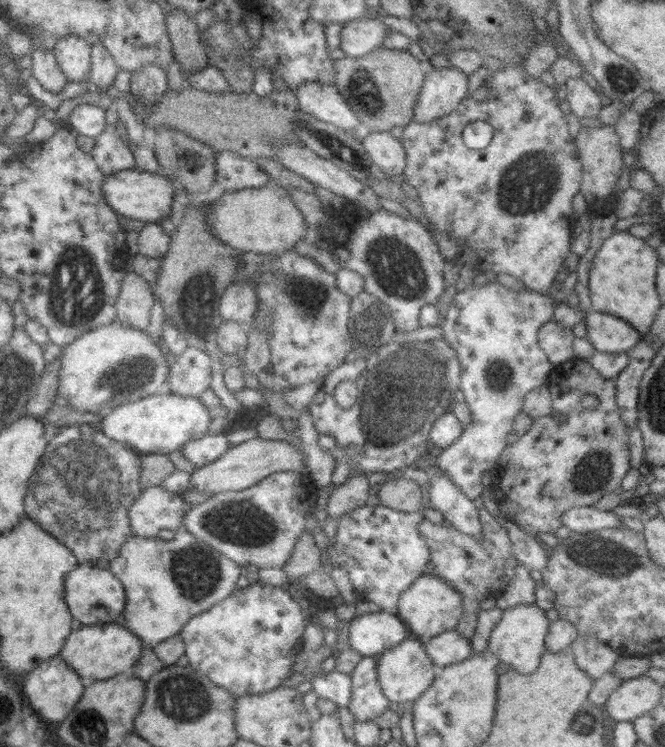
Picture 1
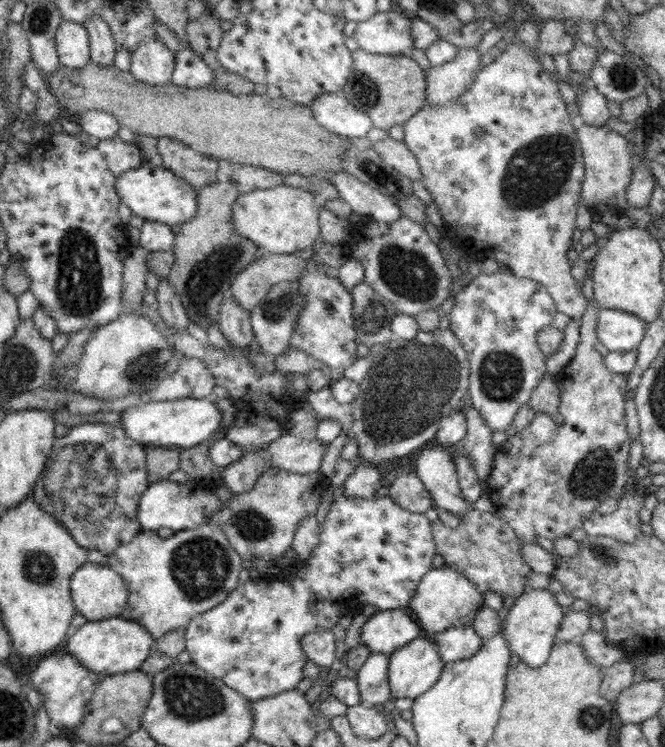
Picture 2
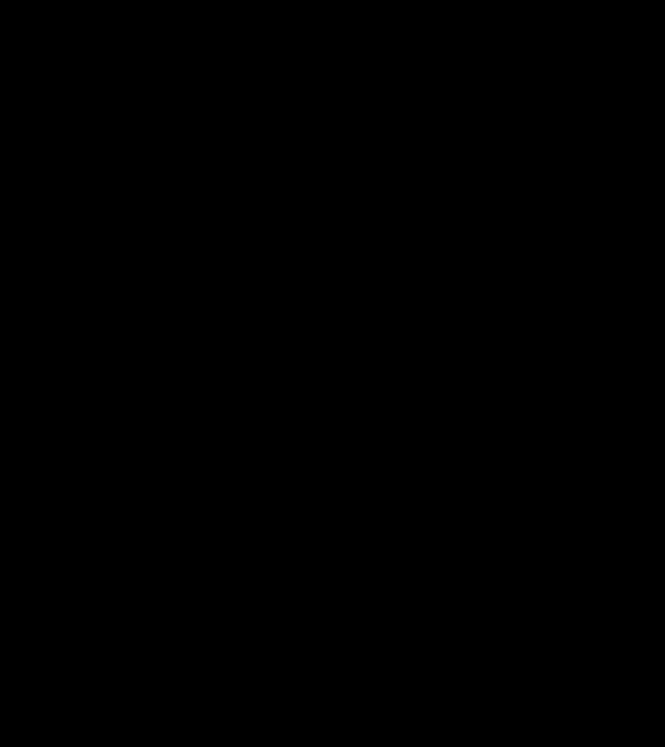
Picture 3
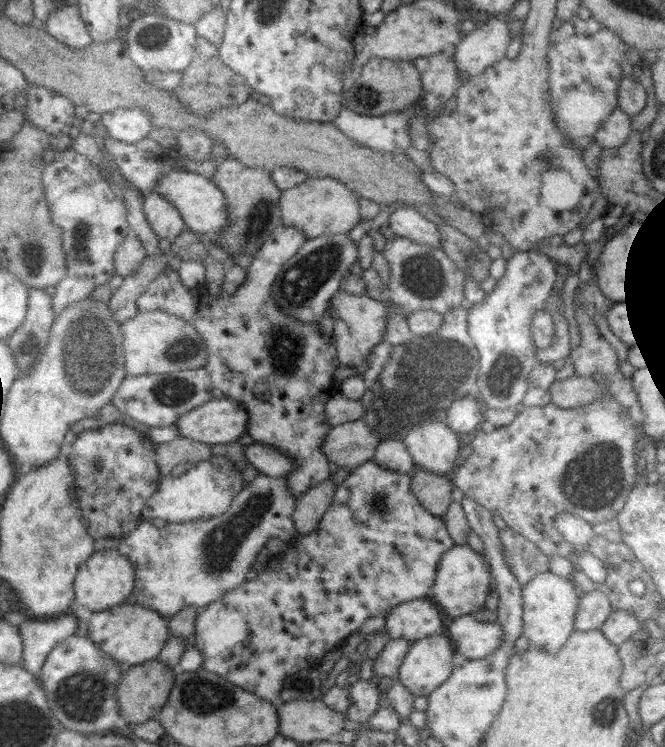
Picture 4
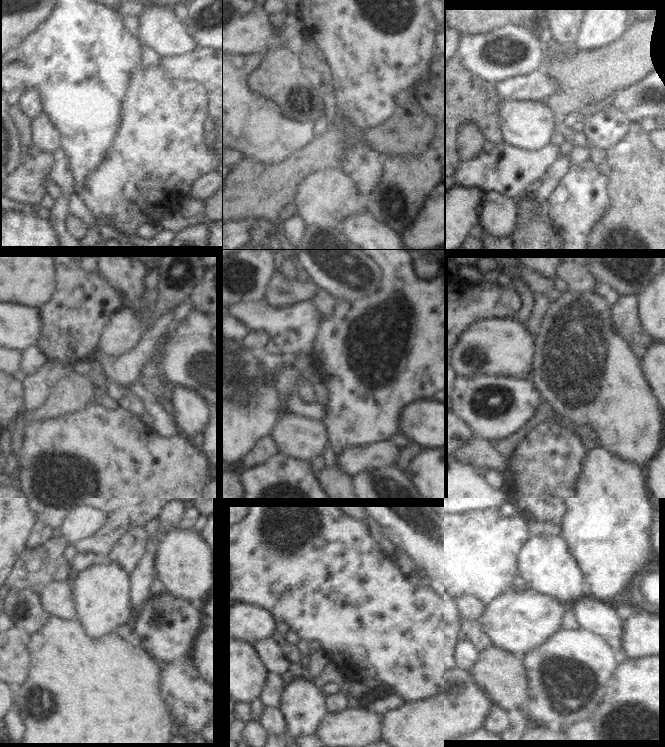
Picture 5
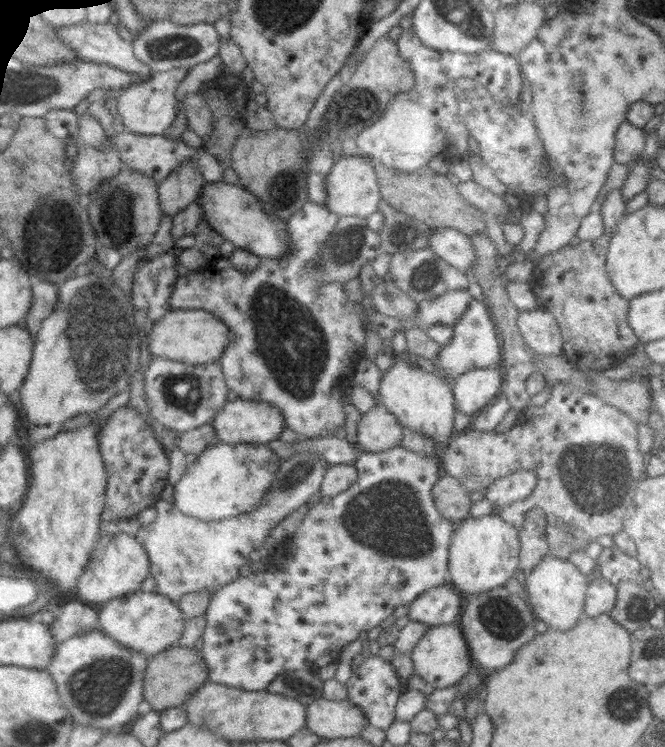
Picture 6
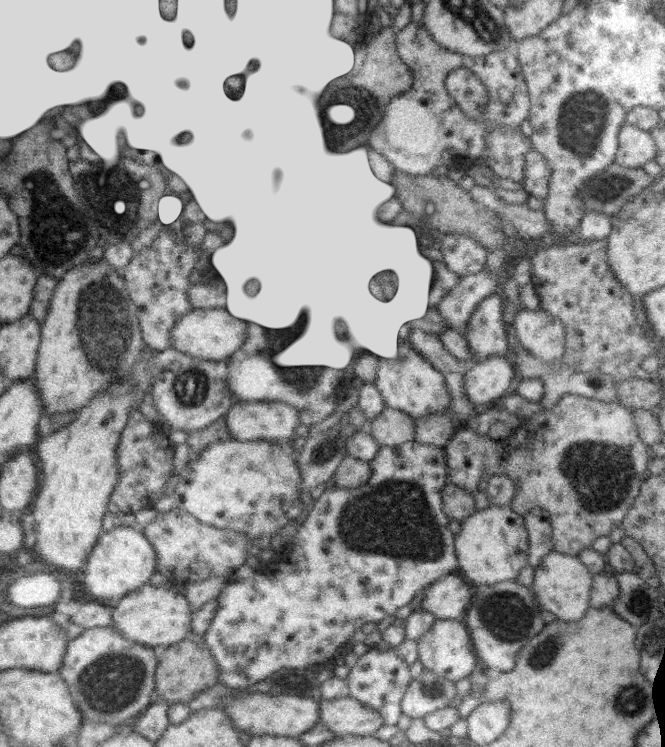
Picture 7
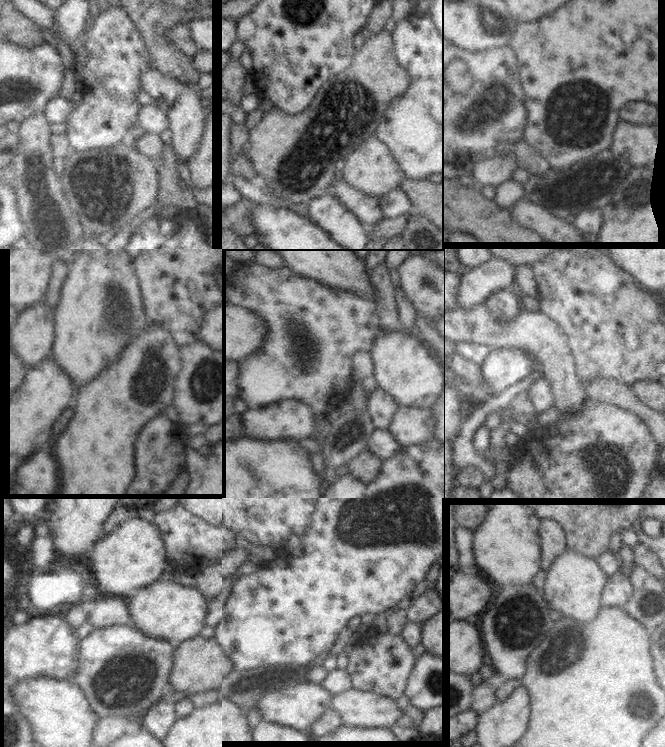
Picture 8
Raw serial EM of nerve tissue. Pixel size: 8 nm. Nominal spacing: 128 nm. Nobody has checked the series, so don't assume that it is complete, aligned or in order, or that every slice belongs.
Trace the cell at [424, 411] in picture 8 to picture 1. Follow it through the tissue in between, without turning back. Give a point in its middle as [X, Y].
[257, 460]

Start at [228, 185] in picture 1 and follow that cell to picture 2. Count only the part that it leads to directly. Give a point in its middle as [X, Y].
[251, 178]

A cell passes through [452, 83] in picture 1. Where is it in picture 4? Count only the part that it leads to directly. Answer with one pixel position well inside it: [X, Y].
[484, 48]

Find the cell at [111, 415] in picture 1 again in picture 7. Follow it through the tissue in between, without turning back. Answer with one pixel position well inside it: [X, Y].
[274, 422]

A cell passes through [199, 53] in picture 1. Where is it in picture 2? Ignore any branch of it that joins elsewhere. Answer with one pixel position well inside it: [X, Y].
[169, 4]

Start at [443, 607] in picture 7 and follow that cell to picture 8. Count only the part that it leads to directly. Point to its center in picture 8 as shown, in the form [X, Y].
[468, 594]

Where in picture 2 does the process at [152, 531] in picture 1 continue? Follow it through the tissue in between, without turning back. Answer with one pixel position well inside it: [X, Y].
[166, 505]

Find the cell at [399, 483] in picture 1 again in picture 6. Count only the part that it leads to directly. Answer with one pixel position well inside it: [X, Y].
[452, 499]

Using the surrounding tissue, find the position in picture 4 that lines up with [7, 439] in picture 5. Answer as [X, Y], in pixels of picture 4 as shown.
[651, 432]

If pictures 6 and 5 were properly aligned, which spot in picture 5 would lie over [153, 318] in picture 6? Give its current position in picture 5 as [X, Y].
[515, 327]

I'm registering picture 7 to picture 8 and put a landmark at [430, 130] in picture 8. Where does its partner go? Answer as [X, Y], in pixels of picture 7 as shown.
[432, 130]

